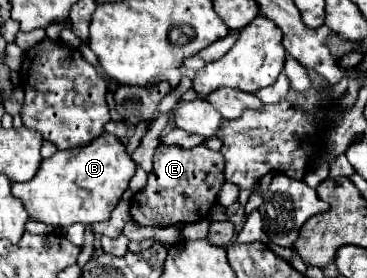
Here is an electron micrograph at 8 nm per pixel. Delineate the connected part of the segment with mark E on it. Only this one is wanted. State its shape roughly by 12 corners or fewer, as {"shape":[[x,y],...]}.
{"shape":[[159,145],[131,215],[153,227],[201,221],[223,155]]}

